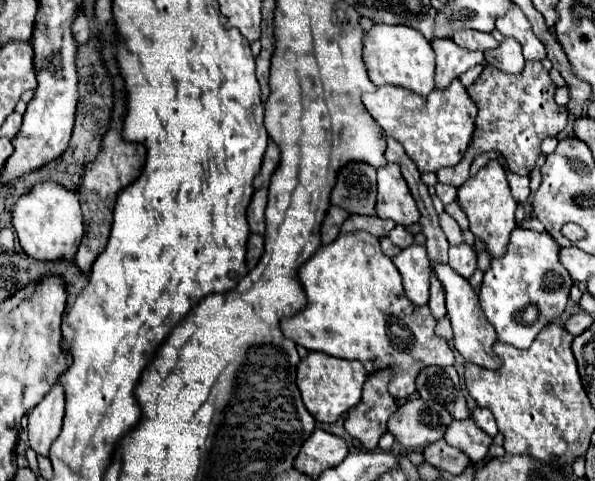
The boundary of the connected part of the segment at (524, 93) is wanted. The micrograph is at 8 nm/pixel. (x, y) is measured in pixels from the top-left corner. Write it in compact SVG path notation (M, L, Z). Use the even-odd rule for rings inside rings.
M526 62L520 74L506 74L494 66L486 66L478 80L468 88L468 96L478 106L476 130L470 146L456 166L436 172L438 182L458 188L464 184L464 180L468 180L472 160L480 152L488 150L502 152L512 172L528 176L536 164L536 158L540 156L540 142L564 130L568 120L568 110L554 102L554 92L556 84L550 80L548 70L544 70L540 62Z

